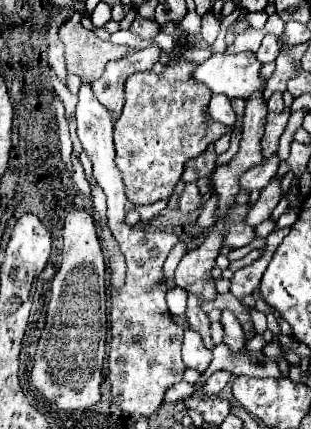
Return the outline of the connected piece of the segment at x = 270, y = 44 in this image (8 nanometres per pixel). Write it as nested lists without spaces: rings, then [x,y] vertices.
[[[268,33],[268,35],[264,37],[258,53],[256,53],[256,55],[258,55],[258,61],[262,61],[262,63],[272,63],[272,61],[278,57],[278,53],[280,53],[280,45],[278,45],[276,35]]]

